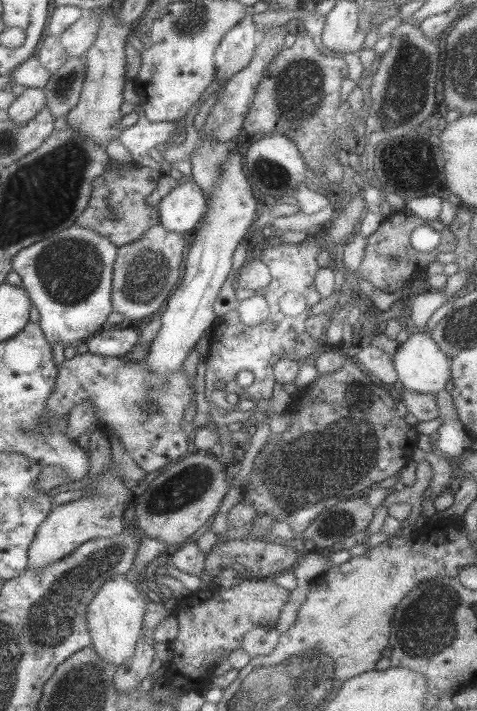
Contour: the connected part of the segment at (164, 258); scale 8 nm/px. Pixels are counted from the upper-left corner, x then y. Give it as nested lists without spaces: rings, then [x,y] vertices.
[[[162,222],[150,228],[142,239],[122,246],[117,260],[115,290],[113,294],[115,312],[131,319],[133,323],[144,320],[144,318],[149,321],[154,314],[158,314],[166,306],[166,302],[169,303],[173,294],[181,286],[180,282],[183,282],[182,268],[184,268],[184,262],[187,262],[186,250],[188,250],[188,240],[186,240],[184,233],[172,232]]]

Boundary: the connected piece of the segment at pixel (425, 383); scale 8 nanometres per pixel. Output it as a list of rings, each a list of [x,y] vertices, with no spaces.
[[[416,332],[406,341],[399,343],[394,362],[396,362],[398,377],[403,389],[408,391],[438,395],[451,380],[452,360],[427,332]]]

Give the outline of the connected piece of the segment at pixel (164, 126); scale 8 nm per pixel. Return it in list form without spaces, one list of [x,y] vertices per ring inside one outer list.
[[[142,114],[142,120],[136,126],[123,128],[121,142],[131,152],[137,164],[156,168],[161,171],[158,160],[150,156],[150,150],[160,144],[173,142],[174,131],[178,131],[178,121],[152,122],[148,115]]]

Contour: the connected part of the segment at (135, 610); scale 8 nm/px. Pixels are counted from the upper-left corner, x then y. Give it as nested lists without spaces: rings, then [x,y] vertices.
[[[128,575],[118,576],[102,587],[94,602],[90,604],[89,621],[94,637],[93,644],[96,645],[96,651],[104,657],[104,661],[122,666],[136,655],[146,629],[147,614],[148,598],[142,596],[138,585]]]

